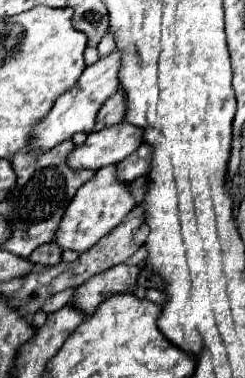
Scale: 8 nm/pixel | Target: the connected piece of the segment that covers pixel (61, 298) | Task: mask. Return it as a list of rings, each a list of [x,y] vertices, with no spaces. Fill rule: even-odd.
[[[73,288],[59,292],[50,298],[47,299],[45,304],[41,307],[42,311],[45,311],[47,314],[54,313],[59,310],[61,307],[67,304],[74,292]]]

